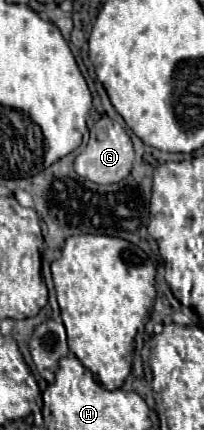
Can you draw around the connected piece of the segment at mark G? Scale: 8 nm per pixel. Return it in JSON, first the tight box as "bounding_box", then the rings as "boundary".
{"bounding_box":[75,115,135,183],"boundary":[[[105,115],[93,125],[85,151],[75,157],[75,173],[89,177],[89,181],[113,183],[113,181],[125,179],[131,173],[133,159],[135,159],[135,153],[133,153],[131,137],[125,133],[125,129],[117,121],[113,121]]]}

